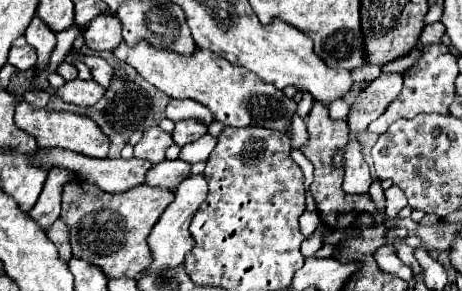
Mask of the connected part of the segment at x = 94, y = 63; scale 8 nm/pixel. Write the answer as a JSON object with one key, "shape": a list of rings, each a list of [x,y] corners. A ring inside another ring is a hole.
{"shape":[[[75,53],[79,59],[83,59],[83,63],[89,67],[91,75],[93,75],[93,81],[97,81],[101,87],[109,87],[111,85],[111,79],[113,79],[113,67],[103,59],[103,57],[95,57],[95,55],[89,55],[89,57],[81,57],[79,53]]]}

